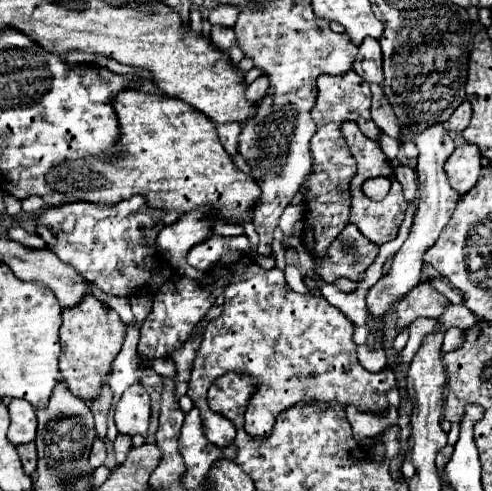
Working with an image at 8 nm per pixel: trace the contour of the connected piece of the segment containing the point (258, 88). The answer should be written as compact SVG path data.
M262 75L262 77L258 77L252 85L248 85L248 89L246 89L246 95L248 95L248 99L250 101L254 101L254 103L260 103L264 97L266 97L266 93L268 93L268 87L270 87L270 81L268 81L268 75Z

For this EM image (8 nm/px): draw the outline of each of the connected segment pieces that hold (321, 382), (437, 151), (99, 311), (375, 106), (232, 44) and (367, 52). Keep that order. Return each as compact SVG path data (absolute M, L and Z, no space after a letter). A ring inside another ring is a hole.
M228 251L226 255L222 255L218 263L224 261L238 261L238 263L228 267L232 273L228 273L230 285L224 287L224 313L216 321L208 323L202 339L204 343L196 353L190 377L190 389L188 389L188 395L196 405L206 405L206 393L210 385L224 371L242 371L250 377L260 379L260 387L252 395L246 411L244 431L250 437L260 437L260 439L268 437L274 419L280 415L280 411L296 403L342 403L342 405L356 405L360 411L372 411L372 413L382 413L388 407L386 393L396 385L394 371L386 367L380 373L370 373L358 363L356 345L352 341L354 323L340 309L330 305L324 297L316 297L310 293L302 295L292 291L280 269L262 269L250 257L242 257L242 253Z
M432 125L424 131L416 131L414 127L404 127L404 135L410 137L414 135L416 139L416 145L420 149L420 155L418 155L418 191L420 191L420 201L418 201L418 211L414 215L414 223L412 223L412 231L410 231L410 237L406 239L406 243L402 245L402 249L394 255L394 261L392 261L392 267L390 271L368 291L368 297L366 297L366 305L368 305L368 313L370 313L370 321L368 321L368 329L370 329L370 335L368 335L368 341L366 345L374 347L376 345L376 323L374 319L380 319L384 321L392 311L394 311L394 303L400 301L410 289L414 289L416 285L428 281L422 277L422 265L424 265L424 253L436 243L440 231L444 229L444 225L448 223L448 219L452 217L454 209L456 209L456 203L460 199L460 195L448 185L448 177L444 173L444 163L446 159L452 155L452 151L456 149L452 137L446 133L444 125Z
M86 295L78 307L64 309L62 321L62 377L78 399L94 401L100 395L100 389L106 385L106 375L112 371L112 361L122 349L126 325L116 311L108 309L94 295Z
M370 85L372 87L372 119L374 123L390 137L398 139L400 137L400 129L398 129L398 121L396 115L392 111L392 105L386 101L382 85Z
M216 25L216 27L212 27L212 29L214 29L214 31L212 31L212 35L210 35L212 43L214 43L218 49L222 49L222 51L232 59L232 63L234 63L234 65L238 65L238 63L240 63L240 59L244 57L244 51L240 49L240 45L238 45L238 41L236 41L234 27Z
M366 37L360 45L360 51L354 59L354 71L364 77L368 83L382 83L384 73L382 73L382 51L380 43L372 37Z

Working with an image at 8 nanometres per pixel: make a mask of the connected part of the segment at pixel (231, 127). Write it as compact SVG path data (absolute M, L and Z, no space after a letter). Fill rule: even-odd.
M228 123L228 125L216 125L216 129L218 129L218 137L220 137L226 153L230 157L234 157L238 153L238 135L242 131L242 125Z

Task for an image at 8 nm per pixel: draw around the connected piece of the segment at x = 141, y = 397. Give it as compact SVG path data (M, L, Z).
M136 383L124 391L120 397L116 409L114 409L114 421L118 427L118 433L122 435L142 435L146 437L148 421L150 421L150 397L144 389L144 385Z

